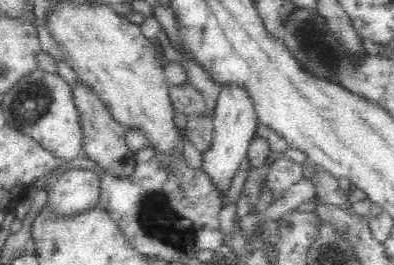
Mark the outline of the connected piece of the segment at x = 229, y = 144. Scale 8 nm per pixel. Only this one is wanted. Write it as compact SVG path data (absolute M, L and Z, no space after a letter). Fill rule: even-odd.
M222 86L212 120L214 131L210 143L201 151L200 172L207 177L210 185L221 195L231 190L231 182L239 172L241 160L247 157L258 119L251 99L245 91L235 86Z

